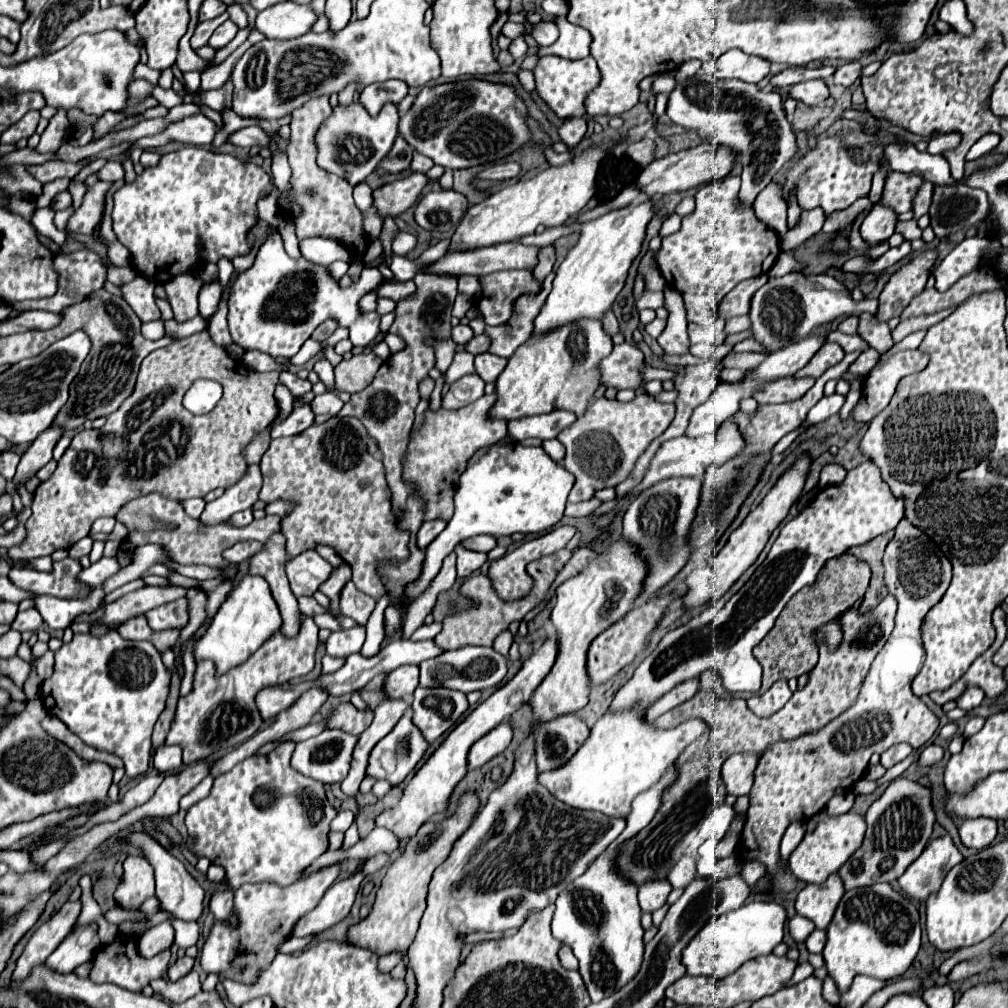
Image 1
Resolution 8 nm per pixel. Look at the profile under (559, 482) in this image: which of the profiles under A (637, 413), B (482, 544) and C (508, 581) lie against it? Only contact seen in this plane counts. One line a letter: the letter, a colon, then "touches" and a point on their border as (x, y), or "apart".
A: touches (573, 481)
B: touches (479, 534)
C: touches (546, 532)

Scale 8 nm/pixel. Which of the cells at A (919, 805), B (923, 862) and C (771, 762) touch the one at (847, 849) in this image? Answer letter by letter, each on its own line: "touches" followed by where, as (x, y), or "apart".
A: touches (857, 847)
B: apart
C: touches (794, 876)

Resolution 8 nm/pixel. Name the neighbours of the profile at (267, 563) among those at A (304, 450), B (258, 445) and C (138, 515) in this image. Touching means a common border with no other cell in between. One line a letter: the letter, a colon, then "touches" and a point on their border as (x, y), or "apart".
A: touches (285, 543)
B: apart
C: touches (270, 536)

